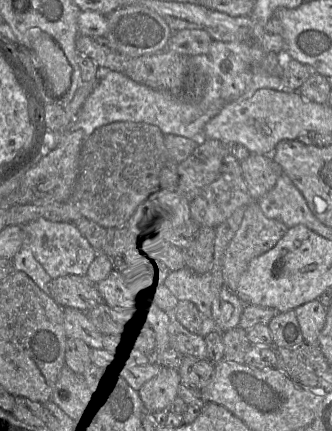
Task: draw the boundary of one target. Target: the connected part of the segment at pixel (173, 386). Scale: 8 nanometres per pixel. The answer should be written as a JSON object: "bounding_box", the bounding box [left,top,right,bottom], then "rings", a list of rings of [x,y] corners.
{"bounding_box":[139,367,180,412],"rings":[[[162,367],[161,371],[139,389],[140,399],[147,412],[167,410],[178,396],[180,387],[178,369]]]}

